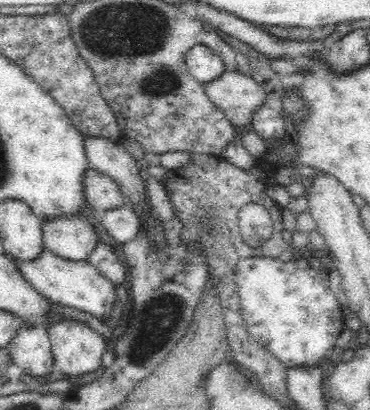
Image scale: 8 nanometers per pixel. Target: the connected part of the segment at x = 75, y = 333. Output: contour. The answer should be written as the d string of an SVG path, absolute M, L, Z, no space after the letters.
M69 317L49 323L46 330L60 373L83 375L99 369L101 355L107 350L103 335Z

